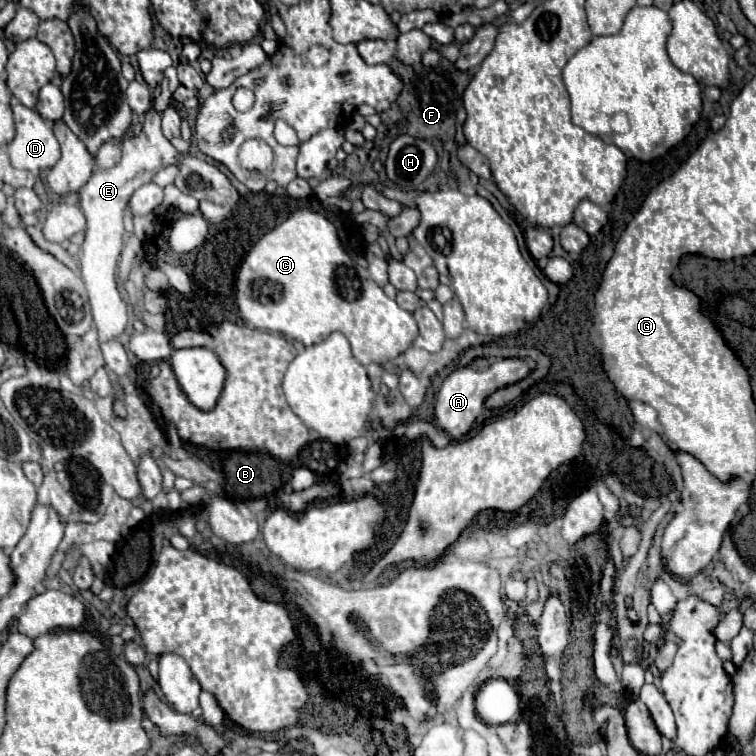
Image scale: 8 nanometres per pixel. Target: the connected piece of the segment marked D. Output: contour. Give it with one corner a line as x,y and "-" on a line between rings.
13,101
11,107
17,125
17,135
7,145
13,167
33,171
33,175
49,171
49,167
61,157
61,147
53,129
29,107
17,101

